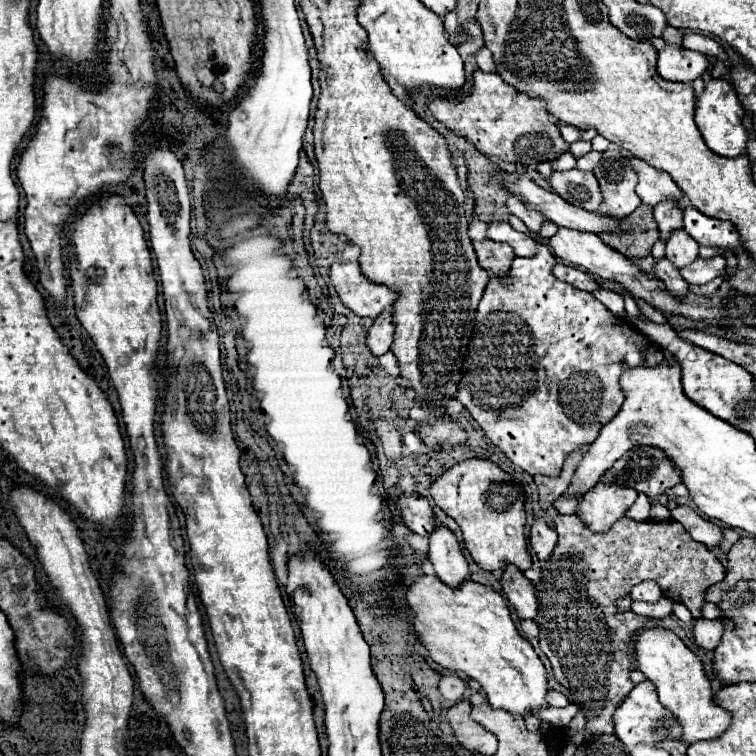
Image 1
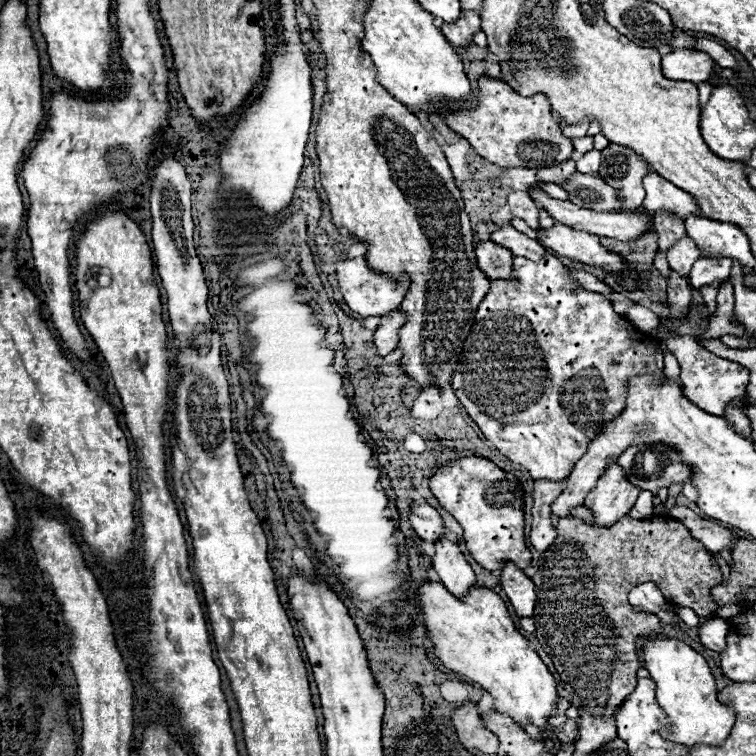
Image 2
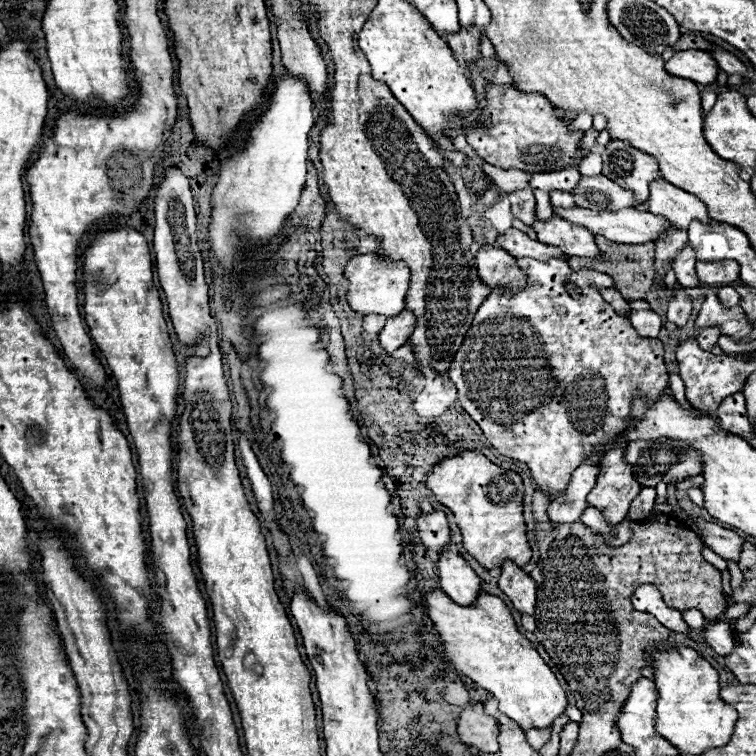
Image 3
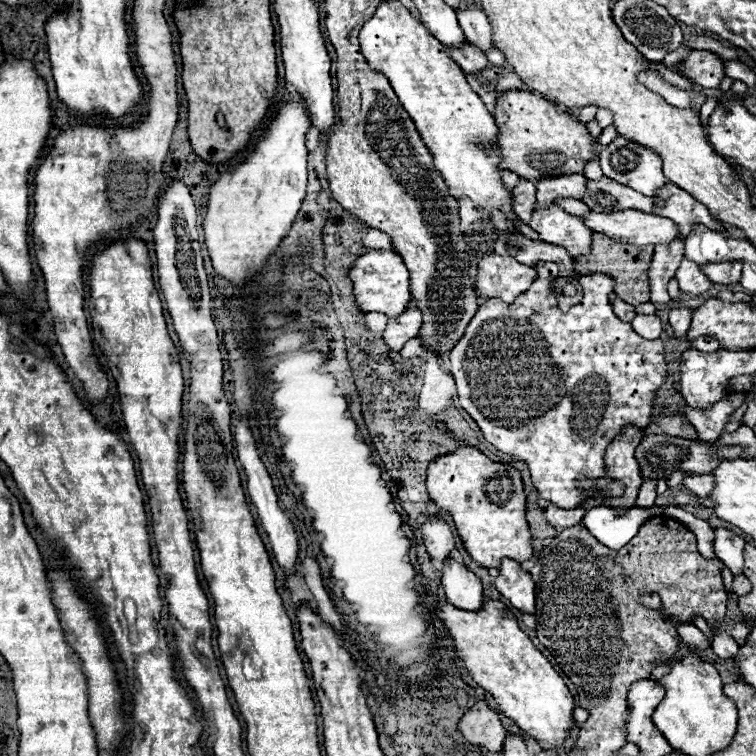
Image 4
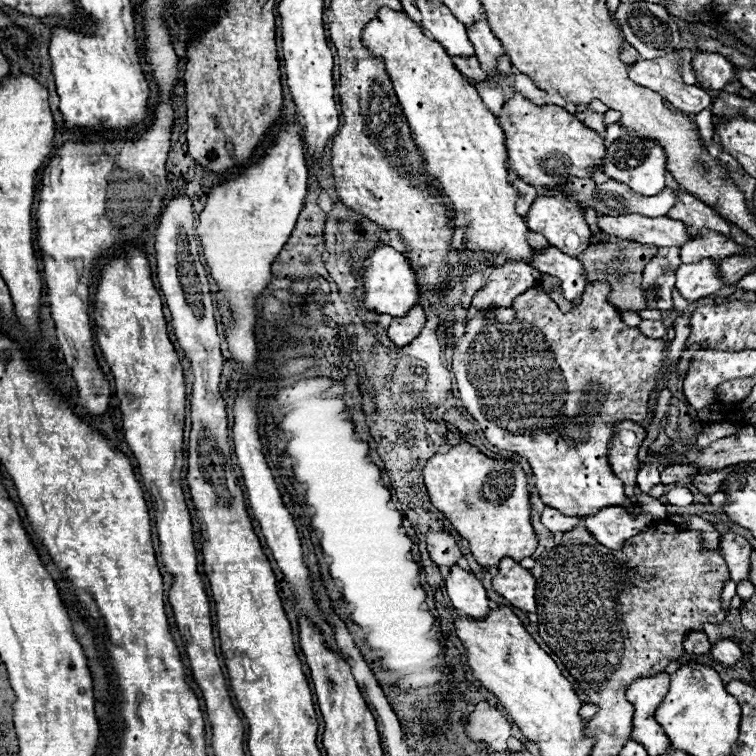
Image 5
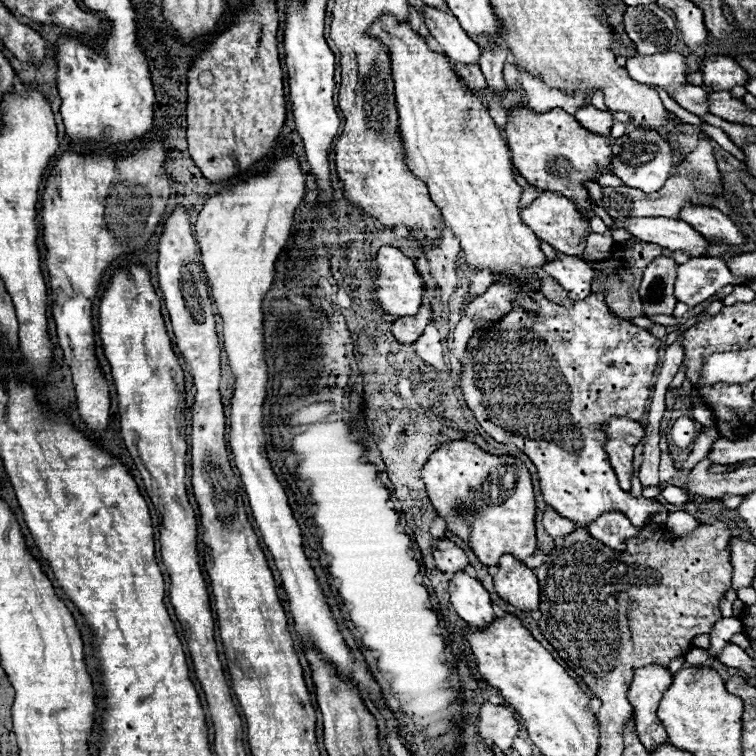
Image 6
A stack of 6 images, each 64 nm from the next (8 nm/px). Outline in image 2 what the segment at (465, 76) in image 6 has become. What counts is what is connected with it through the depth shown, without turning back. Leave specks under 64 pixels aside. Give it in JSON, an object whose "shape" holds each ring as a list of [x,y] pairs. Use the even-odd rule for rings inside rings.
{"shape":[[[460,14],[458,22],[454,24],[442,24],[440,32],[446,36],[446,40],[458,48],[466,50],[474,44],[474,34],[480,30],[480,16],[478,14]]]}

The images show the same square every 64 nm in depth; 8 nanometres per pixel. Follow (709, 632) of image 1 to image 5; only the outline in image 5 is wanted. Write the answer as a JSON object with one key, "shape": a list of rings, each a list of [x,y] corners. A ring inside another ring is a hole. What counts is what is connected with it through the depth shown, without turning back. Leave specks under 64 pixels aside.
{"shape":[[[722,640],[718,642],[712,650],[710,650],[712,658],[716,658],[718,662],[726,664],[726,666],[736,666],[736,664],[746,664],[744,660],[744,652],[740,650],[740,646],[736,646],[732,640]]]}

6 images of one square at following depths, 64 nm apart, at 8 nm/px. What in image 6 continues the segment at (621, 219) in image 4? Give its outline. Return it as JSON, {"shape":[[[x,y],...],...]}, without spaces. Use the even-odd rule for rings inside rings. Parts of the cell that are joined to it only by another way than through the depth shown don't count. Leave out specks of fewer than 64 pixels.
{"shape":[[[626,218],[624,222],[616,220],[618,228],[628,230],[644,242],[658,244],[662,248],[688,252],[692,258],[698,258],[708,252],[710,242],[700,236],[690,224],[672,218]]]}

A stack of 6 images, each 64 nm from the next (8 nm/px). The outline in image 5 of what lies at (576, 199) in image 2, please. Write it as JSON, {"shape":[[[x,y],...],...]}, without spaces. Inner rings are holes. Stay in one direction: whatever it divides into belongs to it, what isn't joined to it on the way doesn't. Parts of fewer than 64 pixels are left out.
{"shape":[[[614,180],[610,182],[604,182],[604,184],[598,184],[596,186],[596,194],[594,194],[594,210],[600,212],[600,214],[610,214],[610,216],[620,216],[620,214],[644,214],[644,216],[668,216],[668,212],[674,208],[676,204],[676,198],[678,198],[678,190],[680,186],[676,188],[670,188],[666,186],[658,196],[642,196],[638,192],[634,192],[632,188],[626,188],[626,184],[618,184]]]}

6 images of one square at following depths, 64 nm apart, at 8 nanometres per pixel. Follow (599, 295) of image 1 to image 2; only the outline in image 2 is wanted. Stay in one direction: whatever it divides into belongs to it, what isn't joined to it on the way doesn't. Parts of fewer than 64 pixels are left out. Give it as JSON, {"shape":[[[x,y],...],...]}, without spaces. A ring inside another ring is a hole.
{"shape":[[[614,293],[611,298],[608,299],[609,302],[612,304],[613,309],[620,315],[625,315],[626,310],[635,304],[630,299],[626,298],[621,293]]]}

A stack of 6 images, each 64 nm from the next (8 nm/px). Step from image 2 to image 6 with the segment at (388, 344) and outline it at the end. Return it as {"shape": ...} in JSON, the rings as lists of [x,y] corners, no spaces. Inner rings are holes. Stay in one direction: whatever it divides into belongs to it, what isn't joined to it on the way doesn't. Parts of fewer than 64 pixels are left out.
{"shape":[[[422,306],[420,312],[416,316],[402,316],[392,324],[392,334],[396,336],[398,342],[402,344],[412,344],[416,342],[424,328],[432,322],[434,318],[434,310],[430,306]]]}

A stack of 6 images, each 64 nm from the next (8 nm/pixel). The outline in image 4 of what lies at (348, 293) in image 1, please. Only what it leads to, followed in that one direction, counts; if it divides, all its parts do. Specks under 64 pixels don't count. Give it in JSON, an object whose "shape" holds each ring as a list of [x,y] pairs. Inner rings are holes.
{"shape":[[[392,248],[390,250],[370,250],[364,256],[360,256],[350,270],[350,278],[354,282],[354,296],[356,296],[358,308],[364,312],[400,316],[402,312],[408,310],[412,302],[408,268],[404,266],[400,254],[396,254]]]}

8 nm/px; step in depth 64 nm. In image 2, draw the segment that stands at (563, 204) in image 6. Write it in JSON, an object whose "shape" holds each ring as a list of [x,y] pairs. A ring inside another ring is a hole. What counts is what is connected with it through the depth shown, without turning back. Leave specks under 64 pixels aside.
{"shape":[[[554,222],[554,226],[550,226],[548,230],[538,228],[536,232],[540,242],[546,248],[558,252],[560,256],[566,256],[582,264],[590,264],[592,268],[604,270],[606,274],[612,274],[616,270],[618,272],[626,270],[626,262],[618,254],[612,254],[606,248],[602,248],[598,236],[590,236],[588,232],[566,228],[566,224],[558,224],[558,222]]]}

